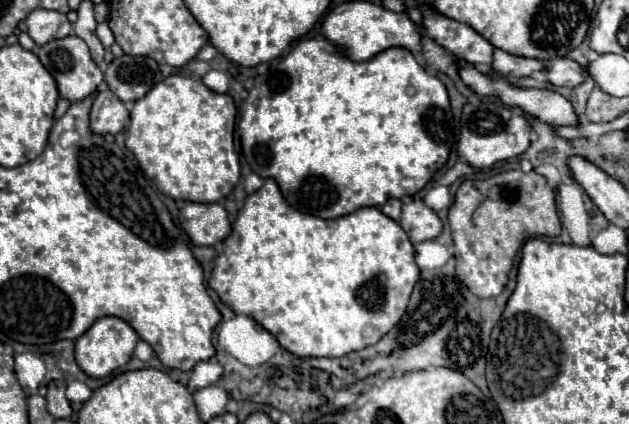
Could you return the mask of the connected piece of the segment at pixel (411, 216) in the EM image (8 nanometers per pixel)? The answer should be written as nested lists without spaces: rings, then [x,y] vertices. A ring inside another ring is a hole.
[[[412,200],[402,206],[400,226],[410,236],[412,244],[432,240],[442,232],[442,222],[434,210],[430,210],[422,200]]]

